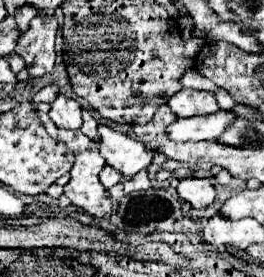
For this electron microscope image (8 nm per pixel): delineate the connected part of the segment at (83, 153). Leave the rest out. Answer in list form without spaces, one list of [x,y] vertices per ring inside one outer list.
[[[47,103],[36,104],[35,110],[41,113],[41,121],[43,121],[47,133],[49,133],[51,137],[55,137],[55,139],[67,143],[67,147],[73,149],[73,153],[75,153],[75,165],[73,165],[73,169],[69,171],[71,179],[69,179],[69,183],[65,185],[65,197],[67,197],[73,205],[81,207],[85,213],[89,213],[89,215],[93,215],[93,217],[97,217],[97,219],[101,219],[101,221],[107,221],[109,215],[111,215],[111,199],[109,199],[105,187],[103,187],[101,181],[99,181],[99,173],[101,173],[101,169],[105,167],[105,159],[101,159],[95,141],[91,141],[91,139],[89,139],[87,135],[83,135],[79,129],[77,129],[77,131],[71,131],[71,129],[55,127],[55,123],[49,119],[49,105],[47,105]]]

